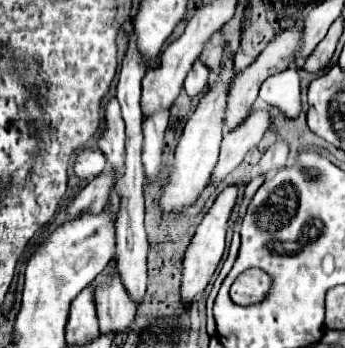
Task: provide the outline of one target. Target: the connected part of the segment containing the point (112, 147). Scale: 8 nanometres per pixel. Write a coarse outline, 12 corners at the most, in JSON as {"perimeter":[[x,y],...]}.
{"perimeter":[[115,98],[99,140],[117,182],[125,170],[125,124]]}

